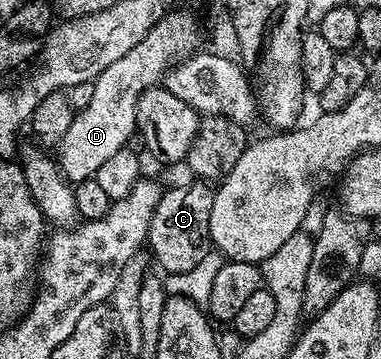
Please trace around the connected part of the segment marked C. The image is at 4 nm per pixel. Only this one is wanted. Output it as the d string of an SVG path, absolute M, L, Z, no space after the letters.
M199 179L190 183L164 192L147 232L146 244L155 248L156 263L170 275L192 271L209 252L209 213L213 211L215 189Z

